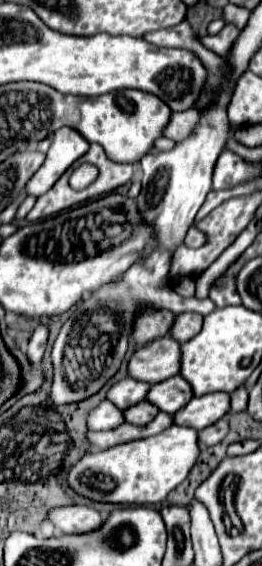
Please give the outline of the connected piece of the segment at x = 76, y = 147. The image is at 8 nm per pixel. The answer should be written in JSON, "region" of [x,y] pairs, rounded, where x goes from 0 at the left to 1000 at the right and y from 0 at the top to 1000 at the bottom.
{"region":[[[229,226],[198,244],[176,286],[99,325],[99,339],[115,346],[160,346],[298,279],[313,279],[336,269],[336,261],[344,254],[321,244],[305,244],[290,230]]]}

